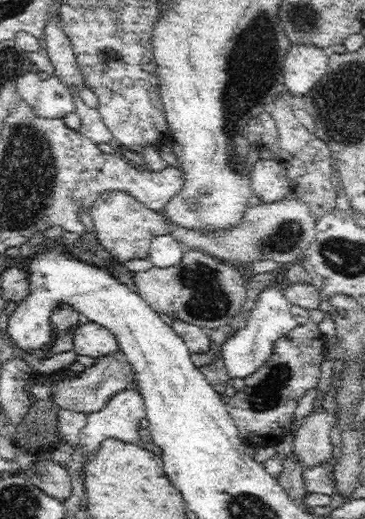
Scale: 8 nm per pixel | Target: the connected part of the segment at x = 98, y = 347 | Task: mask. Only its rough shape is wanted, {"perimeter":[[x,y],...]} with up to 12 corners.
{"perimeter":[[95,322],[73,332],[76,354],[99,358],[117,352],[116,336]]}

